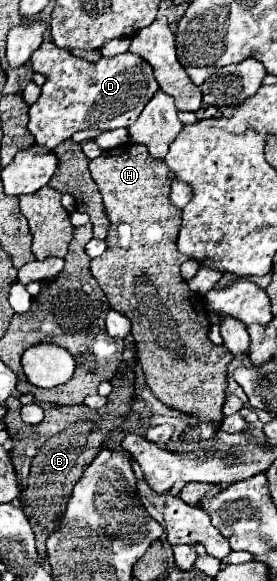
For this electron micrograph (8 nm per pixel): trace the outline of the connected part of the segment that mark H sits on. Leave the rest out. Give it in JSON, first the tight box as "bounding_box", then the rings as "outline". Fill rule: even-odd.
{"bounding_box":[90,144,234,442],"outline":[[[126,144],[122,148],[114,148],[112,152],[104,152],[102,156],[90,162],[90,174],[104,198],[106,216],[110,220],[110,230],[106,236],[106,252],[90,262],[90,272],[96,278],[98,286],[106,294],[110,306],[130,318],[132,322],[132,338],[136,342],[136,358],[144,370],[146,384],[154,392],[158,400],[164,404],[178,408],[184,414],[192,414],[200,418],[198,426],[186,430],[186,442],[200,442],[214,438],[224,414],[224,388],[226,388],[226,368],[234,358],[230,350],[222,346],[214,346],[208,340],[210,322],[206,318],[204,300],[188,288],[188,282],[180,276],[180,264],[188,258],[178,252],[176,240],[180,232],[182,210],[174,208],[170,202],[170,176],[168,166],[162,160],[150,158],[146,146],[142,144]]]}

